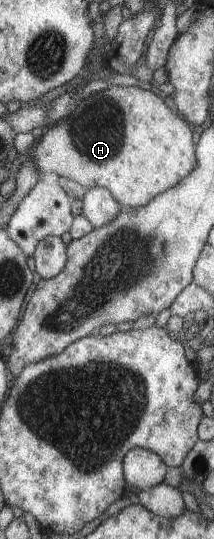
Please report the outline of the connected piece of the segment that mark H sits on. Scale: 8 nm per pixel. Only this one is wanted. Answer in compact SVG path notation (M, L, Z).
M110 85L80 100L75 109L58 122L43 129L42 135L30 143L24 157L33 160L40 176L57 174L76 182L85 190L95 187L110 190L123 209L147 205L153 197L176 185L196 168L191 128L183 122L183 117L175 116L175 112L167 108L148 86Z

